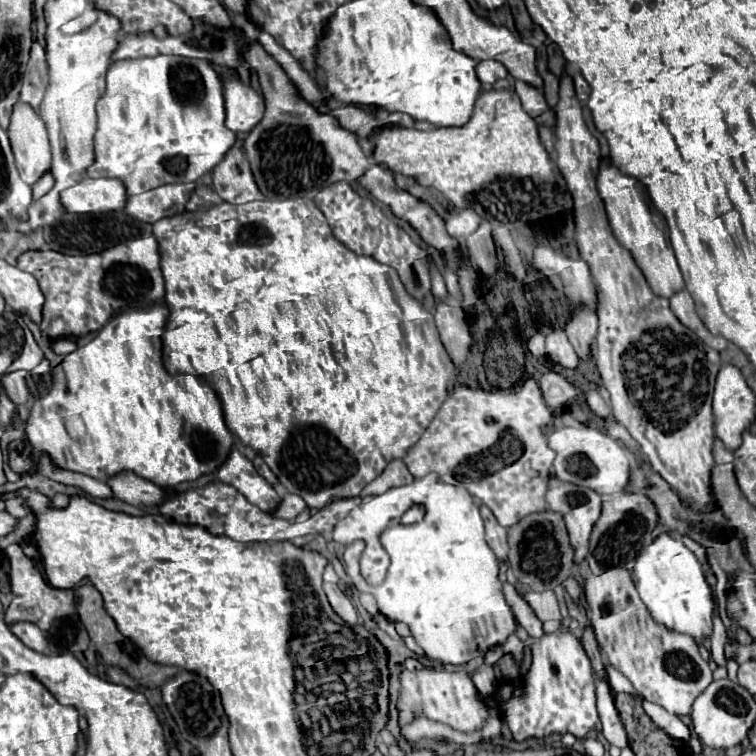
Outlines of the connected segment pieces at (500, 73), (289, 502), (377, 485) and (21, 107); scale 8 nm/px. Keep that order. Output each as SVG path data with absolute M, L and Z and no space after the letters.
M478 61L476 73L478 73L478 79L482 83L496 83L498 79L508 77L506 67L502 63L498 63L498 61Z
M286 493L286 495L282 495L282 505L280 505L280 509L278 509L274 515L292 521L292 519L296 519L306 507L308 507L308 505L306 505L306 501L302 501L302 497L292 495L292 493Z
M394 459L388 463L388 467L384 469L382 475L378 475L370 485L366 485L366 489L362 489L360 499L370 497L370 495L382 495L392 487L402 487L402 485L410 485L410 481L414 481L414 477L410 475L410 471L406 469L404 461Z
M18 101L10 119L8 137L20 177L28 185L34 185L44 173L50 171L52 165L50 141L44 121L30 105Z

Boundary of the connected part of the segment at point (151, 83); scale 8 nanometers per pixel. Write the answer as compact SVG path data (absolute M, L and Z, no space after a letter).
M156 55L114 61L106 75L106 91L96 103L96 115L96 161L86 175L122 179L130 195L166 183L198 181L236 143L236 135L224 125L222 79L202 59Z

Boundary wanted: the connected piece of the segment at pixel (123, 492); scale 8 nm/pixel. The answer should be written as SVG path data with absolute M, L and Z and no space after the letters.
M120 471L108 479L114 497L128 505L158 505L164 501L166 493L148 479L142 479L130 471Z

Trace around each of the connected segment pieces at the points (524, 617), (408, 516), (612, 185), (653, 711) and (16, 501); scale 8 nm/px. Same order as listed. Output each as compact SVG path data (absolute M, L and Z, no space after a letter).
M504 583L504 597L514 611L514 617L518 621L518 625L522 625L528 631L528 635L534 637L534 639L542 637L544 635L542 621L538 621L538 617L534 617L534 611L530 609L530 605L526 605L526 601L518 593L518 589L512 587L510 583Z
M414 505L404 513L402 523L416 523L416 521L422 521L422 517L424 517L424 507L422 505Z
M602 161L600 163L600 173L598 173L598 191L600 191L600 197L604 199L608 221L610 221L610 227L612 227L618 243L634 255L636 265L642 269L650 289L658 297L668 297L668 299L674 293L682 291L684 289L684 279L682 279L680 267L676 263L670 239L668 239L666 231L662 231L654 225L650 205L644 197L644 191L640 187L640 183L634 177L622 175L622 171L618 167L606 165L606 161Z
M644 701L642 707L644 707L644 711L648 713L648 717L650 717L660 729L664 729L670 737L682 739L682 741L688 741L688 739L690 739L690 729L688 729L676 715L668 713L666 709L662 709L660 705L650 703L650 701Z
M14 497L14 499L6 501L6 511L14 517L26 517L26 515L30 515L32 509L26 505L24 497Z

